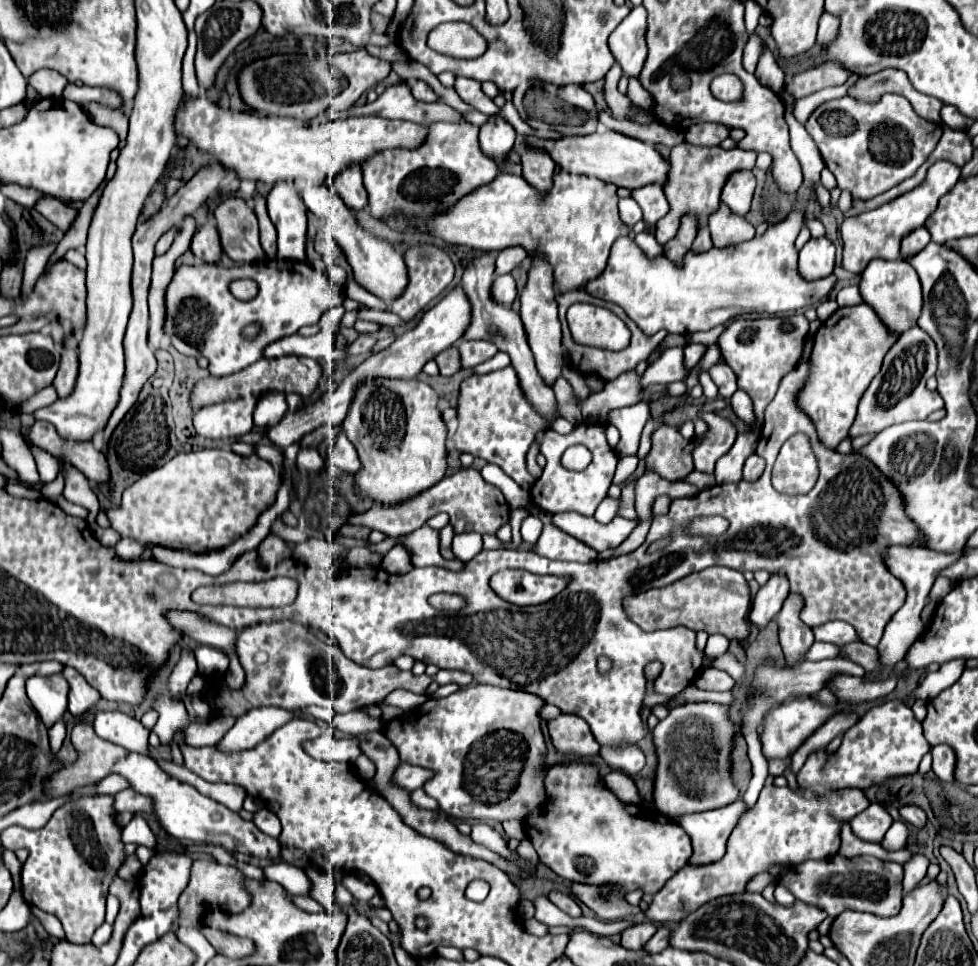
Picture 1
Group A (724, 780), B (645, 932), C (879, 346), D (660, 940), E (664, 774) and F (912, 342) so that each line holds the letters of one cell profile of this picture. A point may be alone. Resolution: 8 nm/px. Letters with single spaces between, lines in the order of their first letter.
A E
B
C
D
F

